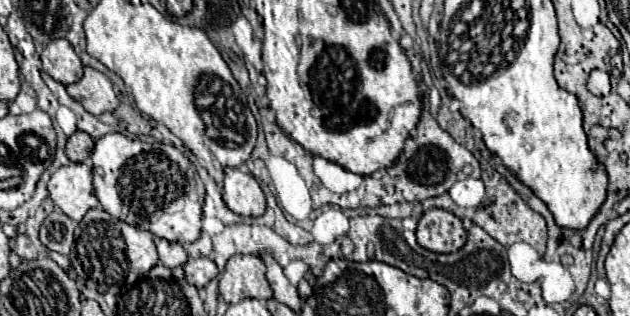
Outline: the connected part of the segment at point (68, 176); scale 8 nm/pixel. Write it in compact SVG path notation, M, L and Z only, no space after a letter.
M86 163L60 167L48 181L48 193L54 205L74 221L80 221L88 209L100 205L92 187L92 169Z

